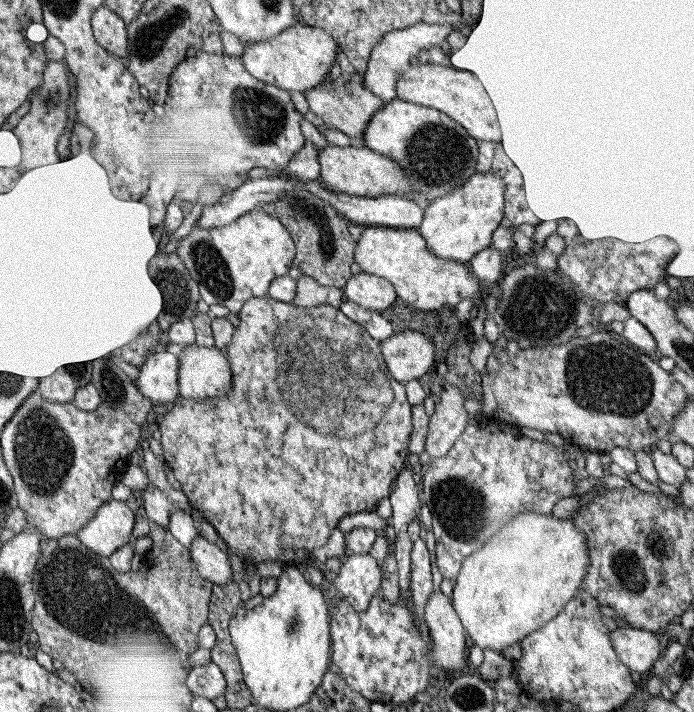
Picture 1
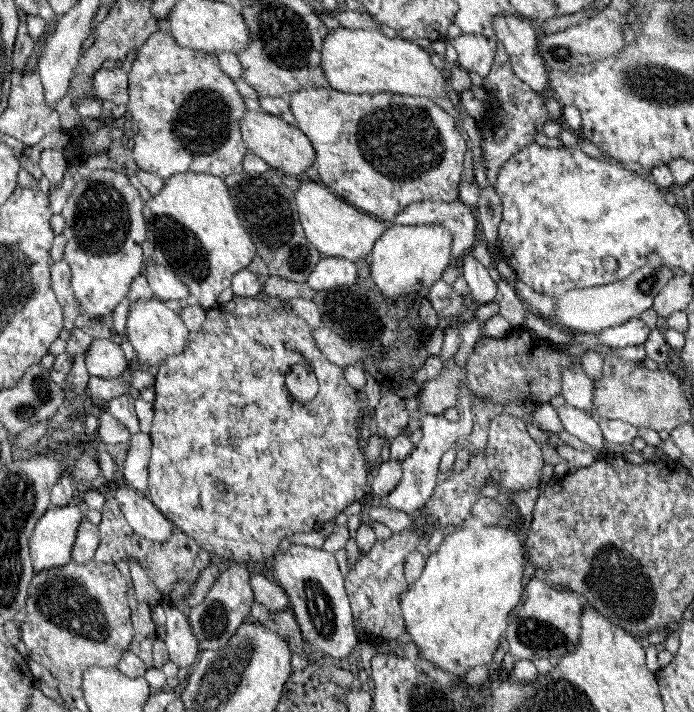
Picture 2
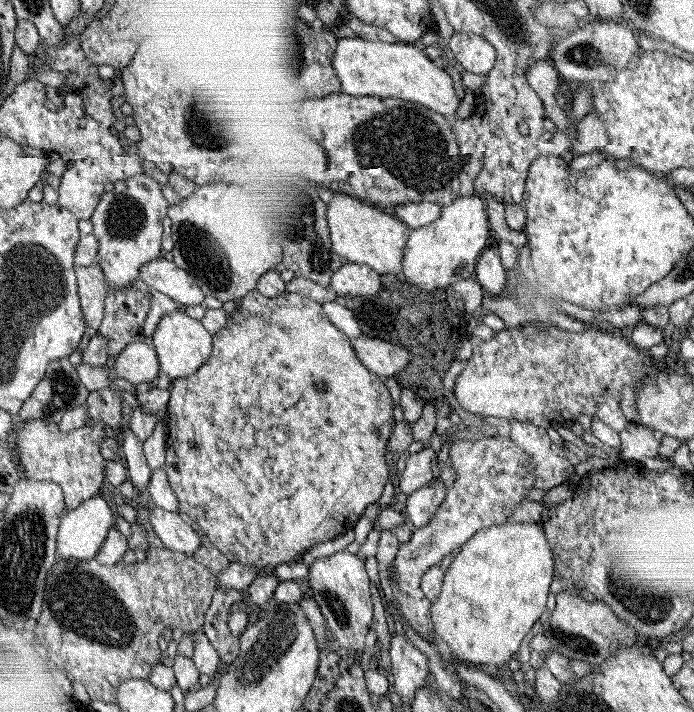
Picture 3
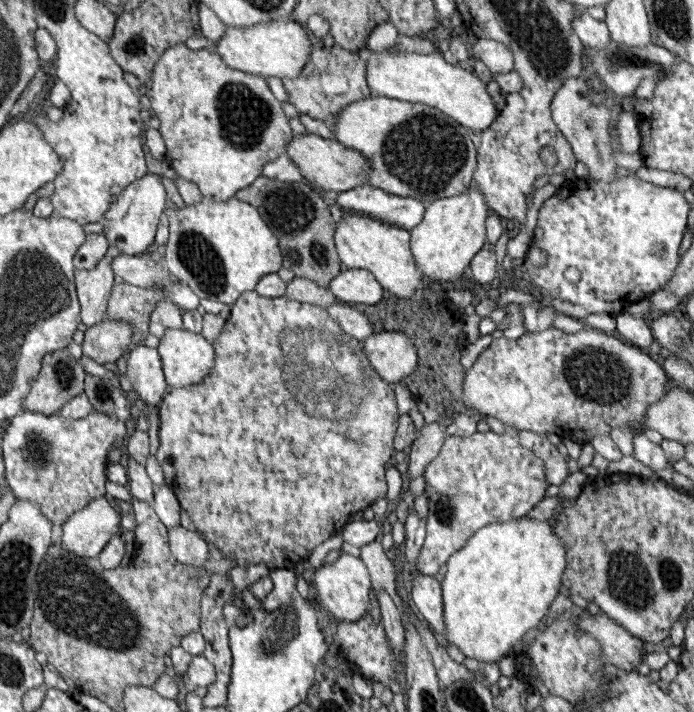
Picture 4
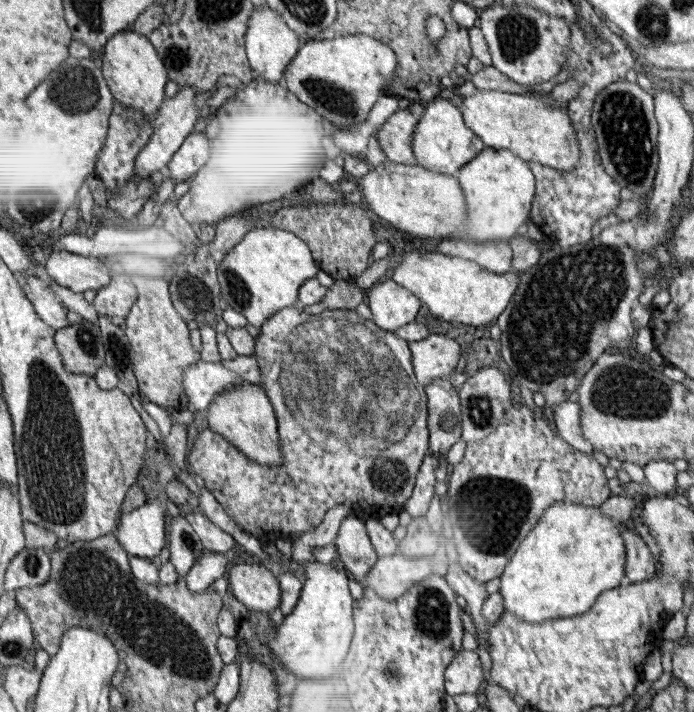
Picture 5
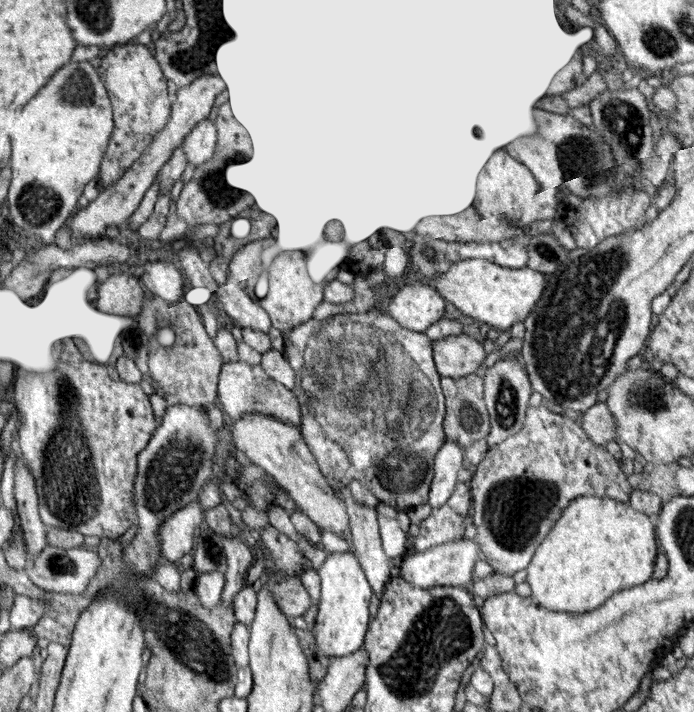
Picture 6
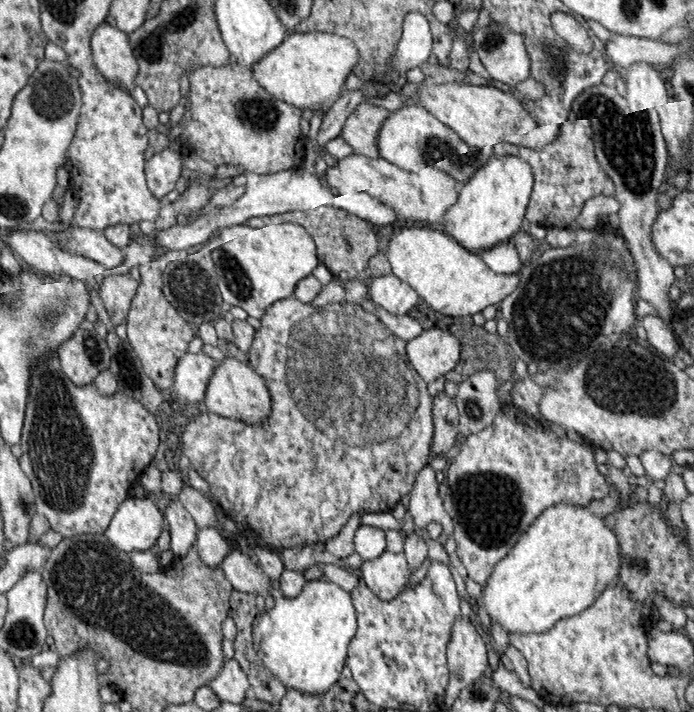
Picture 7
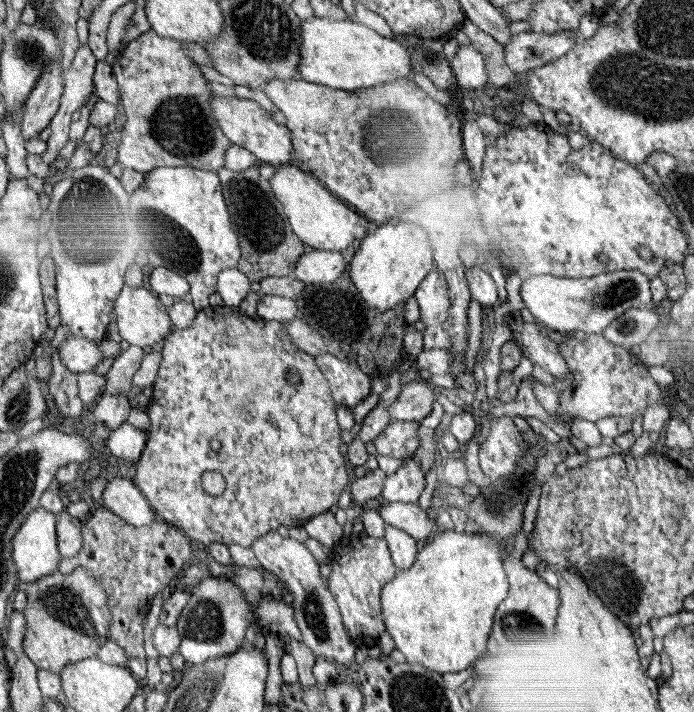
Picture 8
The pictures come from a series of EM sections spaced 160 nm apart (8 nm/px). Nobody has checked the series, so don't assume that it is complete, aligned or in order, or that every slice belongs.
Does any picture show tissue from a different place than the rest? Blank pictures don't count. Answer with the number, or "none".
none

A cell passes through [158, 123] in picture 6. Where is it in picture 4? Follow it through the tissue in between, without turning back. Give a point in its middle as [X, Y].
[100, 20]

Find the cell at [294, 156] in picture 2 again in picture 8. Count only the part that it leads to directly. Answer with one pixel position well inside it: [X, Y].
[245, 124]

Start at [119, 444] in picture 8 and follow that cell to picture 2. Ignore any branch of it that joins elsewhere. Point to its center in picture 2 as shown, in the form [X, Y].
[136, 467]

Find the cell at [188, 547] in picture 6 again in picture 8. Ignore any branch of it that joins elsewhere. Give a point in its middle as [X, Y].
[35, 551]

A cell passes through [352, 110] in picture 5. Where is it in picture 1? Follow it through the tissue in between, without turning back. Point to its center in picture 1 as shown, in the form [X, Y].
[296, 61]

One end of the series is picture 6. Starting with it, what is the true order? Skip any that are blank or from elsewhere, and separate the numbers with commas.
6, 5, 7, 1, 4, 3, 2, 8

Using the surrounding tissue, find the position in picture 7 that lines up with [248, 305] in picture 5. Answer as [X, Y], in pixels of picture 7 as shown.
[259, 302]

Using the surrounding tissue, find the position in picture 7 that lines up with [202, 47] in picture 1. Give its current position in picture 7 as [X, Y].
[191, 50]

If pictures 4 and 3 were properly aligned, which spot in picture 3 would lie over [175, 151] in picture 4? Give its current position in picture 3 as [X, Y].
[163, 151]

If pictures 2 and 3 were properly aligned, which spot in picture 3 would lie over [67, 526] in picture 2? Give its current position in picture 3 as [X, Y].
[79, 526]

